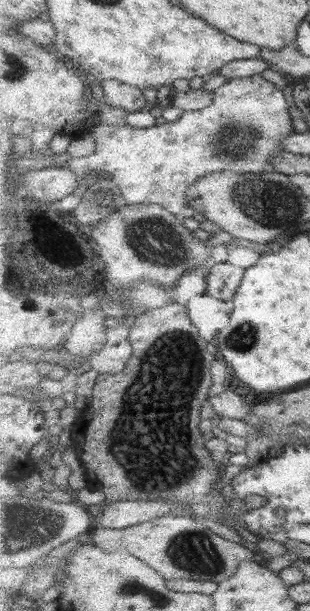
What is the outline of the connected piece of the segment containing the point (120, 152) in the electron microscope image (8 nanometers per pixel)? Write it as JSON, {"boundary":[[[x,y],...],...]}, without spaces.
{"boundary":[[[261,75],[228,80],[217,88],[212,103],[203,110],[184,111],[175,122],[161,126],[135,128],[126,124],[110,125],[100,123],[93,126],[90,133],[95,138],[98,149],[88,157],[72,157],[66,166],[82,175],[99,170],[124,193],[126,205],[153,203],[161,205],[179,218],[191,218],[196,210],[186,197],[187,189],[209,173],[228,171],[231,173],[262,173],[271,170],[270,160],[282,150],[284,138],[293,133],[293,122],[289,114],[287,98],[281,90],[267,82]]]}

